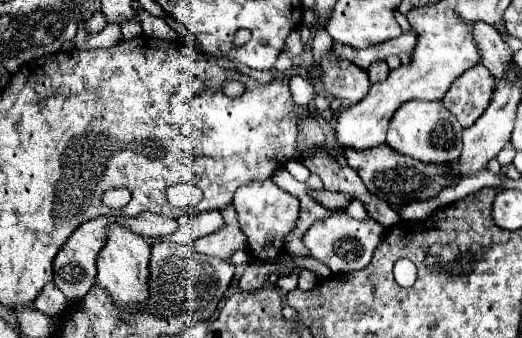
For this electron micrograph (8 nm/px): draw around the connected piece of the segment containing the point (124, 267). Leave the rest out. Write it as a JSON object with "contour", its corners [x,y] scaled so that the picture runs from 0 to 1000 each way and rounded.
{"contour":[[[230,654],[207,666],[207,701],[184,766],[184,831],[203,849],[222,902],[264,914],[264,902],[284,879],[284,772],[287,772],[287,725],[253,678],[238,672]]]}

